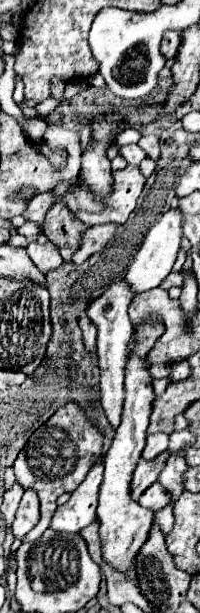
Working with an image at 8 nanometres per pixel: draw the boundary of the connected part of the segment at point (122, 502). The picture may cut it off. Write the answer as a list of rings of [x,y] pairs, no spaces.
[[[152,313],[144,317],[138,327],[134,329],[134,335],[128,343],[128,361],[126,361],[126,377],[124,377],[124,413],[122,423],[116,429],[114,441],[104,455],[104,481],[100,485],[100,501],[98,501],[98,533],[100,533],[100,545],[102,545],[102,559],[116,571],[126,573],[130,569],[130,563],[134,561],[138,547],[142,547],[142,541],[146,541],[146,531],[150,531],[150,523],[154,519],[152,511],[146,511],[138,503],[130,499],[130,475],[140,461],[140,453],[146,443],[146,427],[148,417],[154,403],[154,389],[152,389],[152,375],[150,375],[150,363],[146,361],[150,349],[162,337],[164,333],[164,321],[158,313]]]

